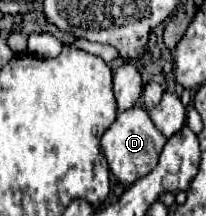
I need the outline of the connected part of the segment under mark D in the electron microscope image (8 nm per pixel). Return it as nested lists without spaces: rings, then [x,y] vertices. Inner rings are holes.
[[[139,106],[119,112],[117,120],[111,124],[111,128],[101,138],[101,146],[103,146],[105,158],[109,162],[109,168],[121,184],[133,184],[139,178],[143,178],[145,174],[149,174],[157,166],[161,148],[165,144],[167,144],[167,138],[155,128],[147,110],[139,108]]]

